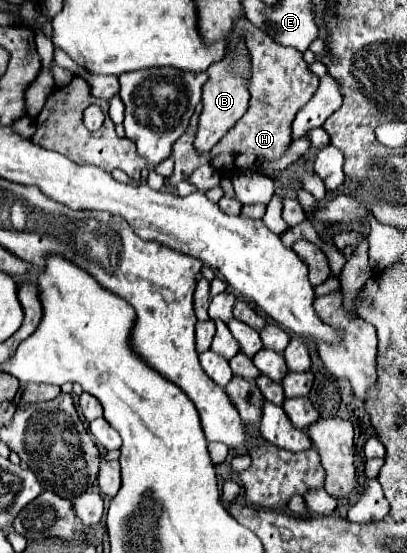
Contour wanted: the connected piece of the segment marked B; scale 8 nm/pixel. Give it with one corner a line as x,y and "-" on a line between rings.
239,42
235,52
227,48
227,54
221,62
213,64
209,70
209,82
203,88
203,112
199,116
199,130
195,136
195,150
205,154
209,152
225,134
227,130
245,114
249,106
249,92
247,92
247,78
249,78
249,56
245,44

